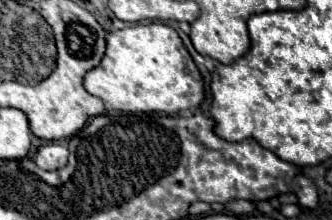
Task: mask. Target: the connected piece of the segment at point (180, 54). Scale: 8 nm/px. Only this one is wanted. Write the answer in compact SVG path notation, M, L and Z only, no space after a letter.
M137 24L107 34L107 50L101 64L85 74L85 90L121 112L163 112L177 114L185 108L199 108L205 100L203 76L185 50L179 34L169 24Z

